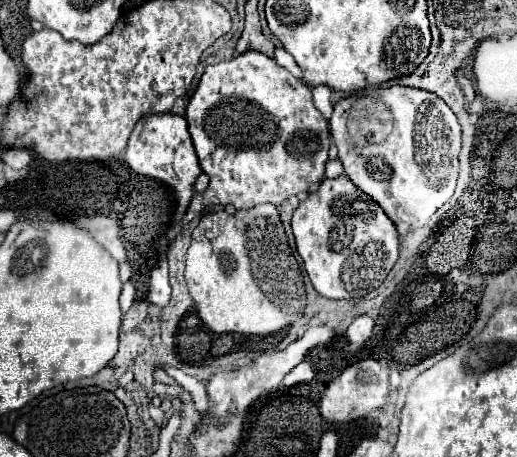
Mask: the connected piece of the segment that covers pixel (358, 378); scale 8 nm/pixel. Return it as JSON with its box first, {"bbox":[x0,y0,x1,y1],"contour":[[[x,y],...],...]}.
{"bbox":[320,359,390,423],"contour":[[[364,359],[364,361],[348,365],[332,381],[332,385],[326,387],[326,391],[320,399],[320,415],[326,421],[342,423],[342,421],[352,421],[352,419],[362,419],[372,409],[384,407],[388,403],[388,393],[390,393],[388,375],[390,375],[390,365],[380,359]]]}

